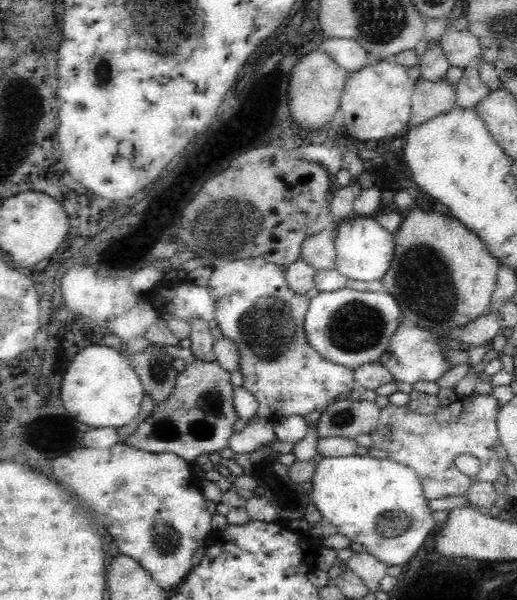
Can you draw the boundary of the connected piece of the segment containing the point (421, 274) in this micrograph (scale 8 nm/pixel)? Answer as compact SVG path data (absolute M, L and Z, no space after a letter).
M422 208L406 210L404 213L400 228L393 234L395 253L390 270L382 278L386 292L398 300L404 320L408 322L418 322L420 326L430 326L430 328L466 326L489 308L491 296L497 286L496 273L499 269L497 259L484 247L478 235L471 232L450 213L444 214Z

